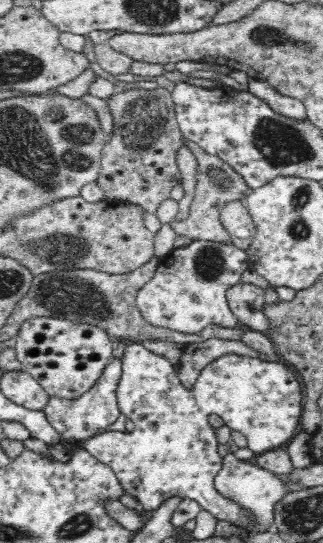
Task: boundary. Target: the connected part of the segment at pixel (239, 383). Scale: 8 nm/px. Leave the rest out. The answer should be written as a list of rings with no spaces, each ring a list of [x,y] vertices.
[[[131,342],[127,343],[120,362],[122,375],[120,377],[120,383],[118,383],[118,389],[116,389],[118,407],[121,410],[121,414],[124,414],[128,419],[134,422],[134,430],[131,433],[122,433],[120,431],[103,431],[102,433],[98,433],[98,435],[94,435],[94,437],[90,437],[88,441],[83,442],[87,451],[94,458],[99,459],[102,463],[108,464],[113,469],[115,475],[120,481],[120,484],[123,485],[123,489],[126,491],[126,494],[136,497],[136,499],[140,501],[140,505],[142,505],[144,511],[148,514],[150,514],[153,510],[158,509],[158,507],[160,507],[166,499],[178,497],[178,499],[191,499],[193,502],[199,503],[201,505],[201,509],[209,511],[212,515],[216,516],[217,521],[226,521],[235,527],[242,525],[242,523],[248,523],[248,521],[250,521],[250,519],[248,519],[248,515],[246,515],[246,513],[244,513],[244,511],[242,511],[236,503],[228,501],[226,497],[222,497],[222,495],[216,492],[214,481],[216,475],[218,475],[222,457],[218,451],[219,442],[218,437],[216,437],[216,431],[214,431],[212,425],[208,422],[208,416],[216,414],[224,420],[225,425],[231,428],[231,430],[244,434],[247,440],[248,448],[252,450],[255,455],[266,454],[268,451],[280,449],[280,445],[292,442],[292,439],[296,437],[303,415],[302,407],[304,389],[297,371],[283,361],[273,362],[269,359],[263,358],[262,356],[252,358],[252,356],[243,356],[236,354],[236,352],[228,352],[221,355],[218,359],[215,359],[212,363],[206,365],[206,367],[204,367],[204,369],[200,372],[197,380],[192,384],[191,389],[183,385],[182,381],[180,381],[180,378],[178,377],[178,374],[166,358],[154,355],[154,353],[148,351],[142,344]]]

